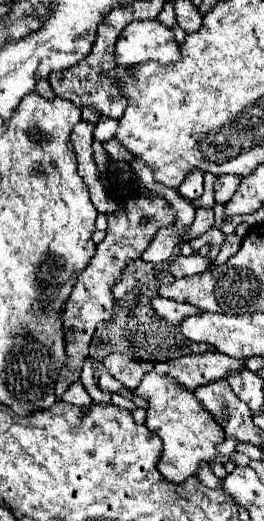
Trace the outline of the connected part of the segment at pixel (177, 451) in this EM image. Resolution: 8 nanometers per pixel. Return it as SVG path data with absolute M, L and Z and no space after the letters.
M149 373L141 379L133 393L149 401L145 427L163 441L163 451L157 467L165 479L171 483L183 483L185 479L197 475L201 463L215 463L215 457L219 455L217 445L225 441L225 433L221 431L221 425L209 415L209 411L201 407L191 391L177 385L177 381L169 377Z

